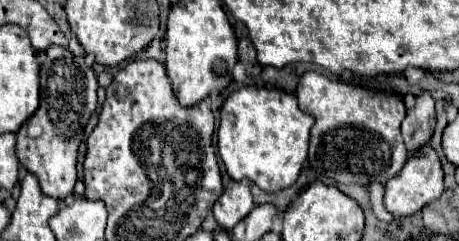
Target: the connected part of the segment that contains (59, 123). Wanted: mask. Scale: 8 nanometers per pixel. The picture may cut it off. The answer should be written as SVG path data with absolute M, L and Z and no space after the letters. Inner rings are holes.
M62 46L48 48L46 60L40 66L40 108L18 130L16 154L20 164L28 172L36 174L44 194L56 200L64 200L66 196L70 196L78 180L76 156L86 124L98 106L96 90L96 74L92 72L92 68L86 66L82 56L74 56Z

